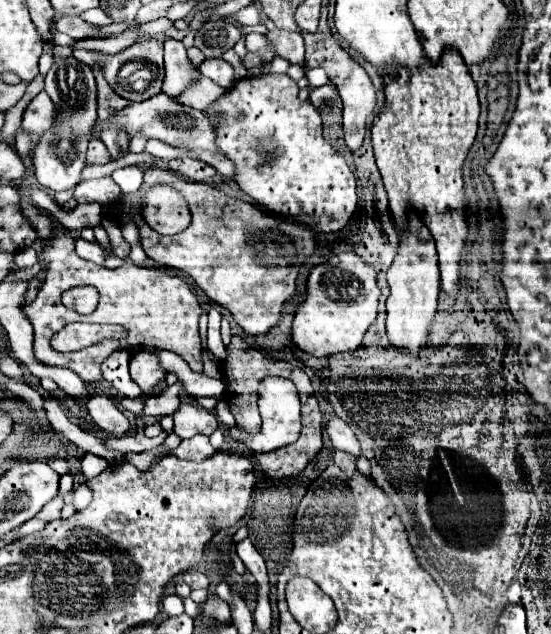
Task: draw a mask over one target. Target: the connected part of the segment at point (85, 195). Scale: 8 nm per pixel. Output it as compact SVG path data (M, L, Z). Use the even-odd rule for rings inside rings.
M108 176L100 180L82 180L74 188L74 198L76 200L90 200L98 204L110 204L120 198L120 186Z

